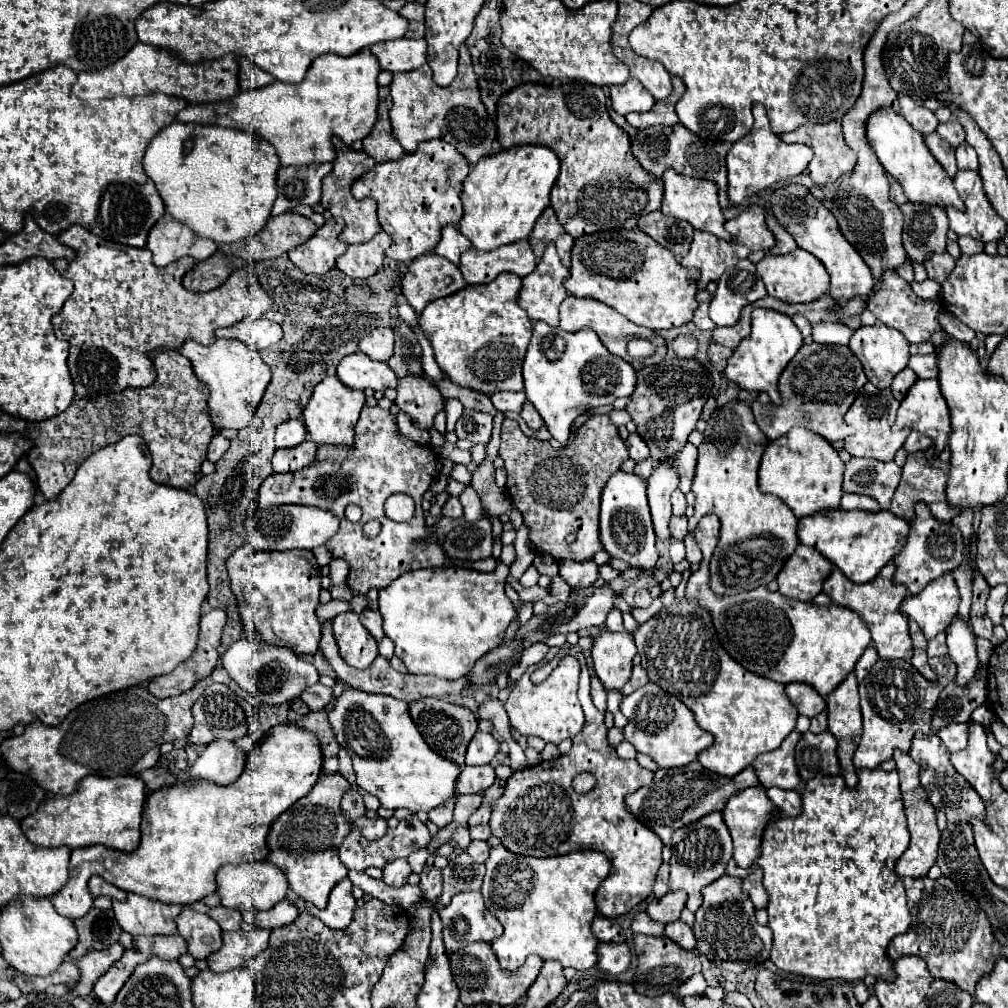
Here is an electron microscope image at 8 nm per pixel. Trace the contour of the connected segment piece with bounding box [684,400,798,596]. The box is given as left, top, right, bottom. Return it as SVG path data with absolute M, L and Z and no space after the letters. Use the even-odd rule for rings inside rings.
M732 402L714 410L704 430L704 442L698 446L698 466L692 484L696 496L694 516L688 518L686 560L696 564L702 554L694 542L694 528L706 514L716 514L720 520L720 542L714 550L714 570L710 570L710 588L720 594L740 594L772 582L788 556L798 546L798 518L784 502L772 494L758 490L758 464L768 438L754 422L754 414L746 402ZM748 418L752 426L748 424Z

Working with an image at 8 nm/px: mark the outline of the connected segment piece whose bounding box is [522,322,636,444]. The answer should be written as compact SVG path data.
M544 322L534 324L534 334L532 334L526 358L524 358L522 376L524 376L526 398L534 404L534 408L542 416L550 434L562 444L566 444L570 438L568 432L570 432L570 424L574 418L582 416L584 412L588 412L592 408L612 404L616 398L630 396L634 390L634 384L636 384L634 368L628 362L624 362L622 358L612 358L612 354L608 354L608 350L604 350L604 346L600 346L600 338L596 338L596 334L592 334L592 330L566 332L560 328L546 326Z

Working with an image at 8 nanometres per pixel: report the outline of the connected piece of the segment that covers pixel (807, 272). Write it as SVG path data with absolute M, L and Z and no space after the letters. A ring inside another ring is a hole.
M796 248L794 252L790 252L786 256L774 256L774 254L768 252L756 264L756 270L758 270L768 294L772 298L778 298L778 300L788 302L788 304L806 304L806 302L820 298L822 294L826 294L828 282L830 282L828 272L824 270L822 262L802 248Z

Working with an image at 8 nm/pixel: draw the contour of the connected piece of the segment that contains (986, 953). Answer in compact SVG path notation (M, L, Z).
M904 878L904 886L912 914L912 928L888 944L888 958L898 960L912 954L920 956L926 960L934 978L954 982L960 990L974 994L978 980L990 974L996 960L1004 954L1004 948L992 936L986 914L978 908L974 896L958 888L950 878Z

